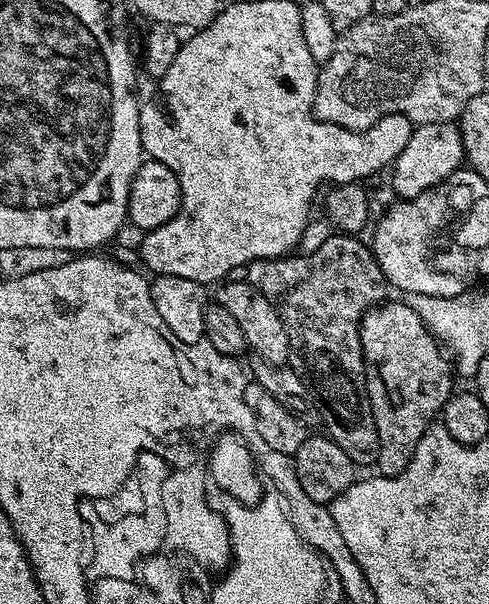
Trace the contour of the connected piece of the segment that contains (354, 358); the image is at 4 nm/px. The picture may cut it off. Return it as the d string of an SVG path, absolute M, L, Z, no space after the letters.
M332 234L313 252L305 256L277 256L274 260L254 260L246 268L246 279L275 304L284 324L292 324L296 332L296 366L308 376L308 393L314 401L314 412L324 423L323 431L346 453L357 466L375 465L378 458L378 430L374 426L374 414L368 401L366 378L364 377L364 355L360 345L360 320L369 308L385 303L390 285L371 247L352 234Z

